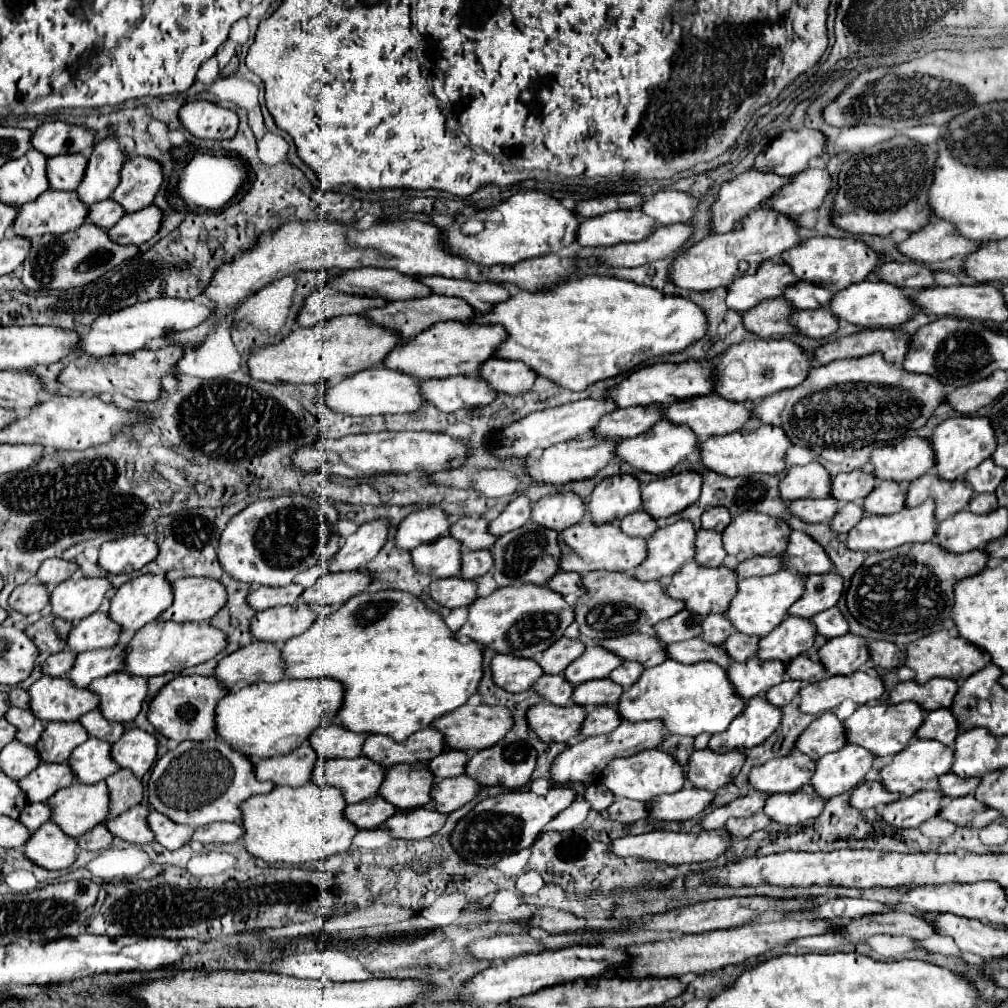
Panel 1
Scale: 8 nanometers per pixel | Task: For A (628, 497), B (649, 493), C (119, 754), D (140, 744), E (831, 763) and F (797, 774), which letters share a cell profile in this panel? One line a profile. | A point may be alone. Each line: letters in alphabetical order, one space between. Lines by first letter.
A
B
C D
E
F

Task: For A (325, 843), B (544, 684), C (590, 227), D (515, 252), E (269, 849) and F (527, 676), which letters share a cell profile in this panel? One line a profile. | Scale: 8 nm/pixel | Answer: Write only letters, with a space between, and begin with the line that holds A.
A E
B
C
D
F

